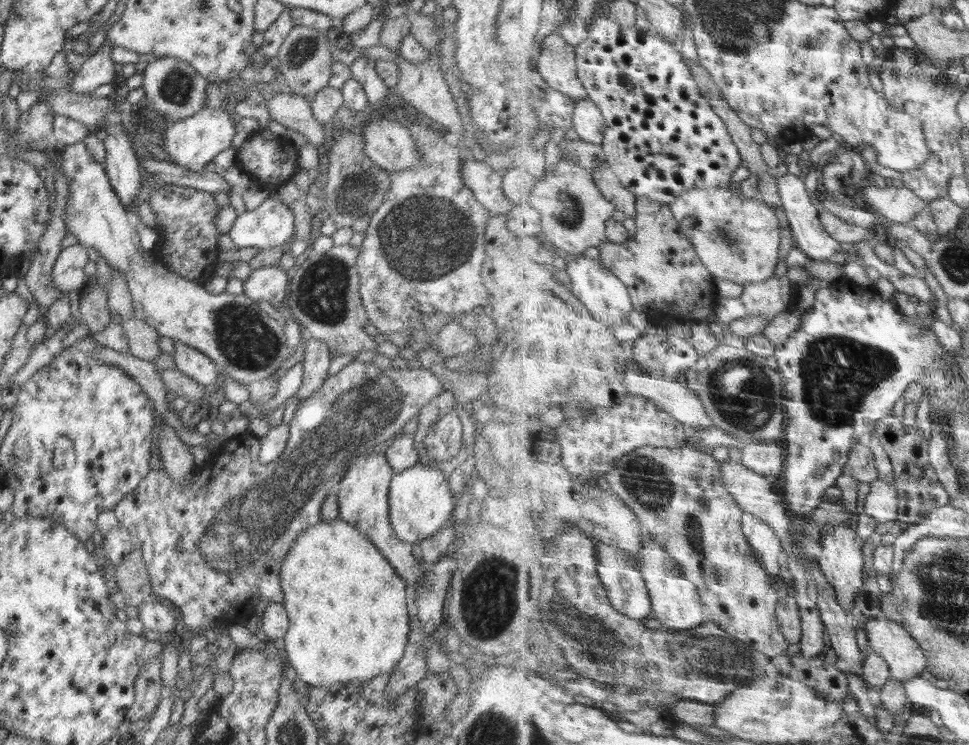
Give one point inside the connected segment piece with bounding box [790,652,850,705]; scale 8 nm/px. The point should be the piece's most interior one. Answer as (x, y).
(829, 680)

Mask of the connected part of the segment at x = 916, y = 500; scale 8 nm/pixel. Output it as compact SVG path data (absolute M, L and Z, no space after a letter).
M888 417L879 423L874 431L881 440L885 452L893 464L896 485L899 490L899 520L912 525L924 522L928 516L939 508L950 505L950 494L938 478L930 462L930 439L926 439L922 430L916 425L904 426L903 420Z

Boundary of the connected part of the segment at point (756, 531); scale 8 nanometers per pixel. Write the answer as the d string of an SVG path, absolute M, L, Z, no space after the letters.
M745 513L743 521L748 540L752 541L752 546L762 560L762 564L772 576L781 575L783 568L780 564L780 555L785 552L784 541L771 524L755 514Z

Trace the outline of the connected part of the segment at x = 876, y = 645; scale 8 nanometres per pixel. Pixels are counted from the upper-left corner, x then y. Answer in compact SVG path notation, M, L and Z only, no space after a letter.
M880 614L867 622L866 630L869 649L888 661L894 679L905 681L926 676L924 670L928 670L930 658L902 624Z

